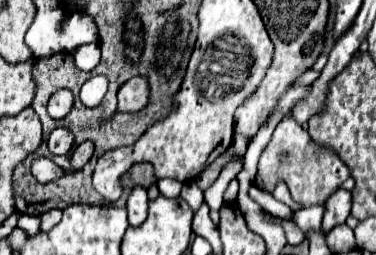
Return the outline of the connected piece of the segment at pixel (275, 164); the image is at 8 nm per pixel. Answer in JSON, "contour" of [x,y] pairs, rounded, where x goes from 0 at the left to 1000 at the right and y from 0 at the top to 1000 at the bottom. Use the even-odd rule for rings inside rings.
{"contour":[[[755,463],[734,494],[718,565],[691,612],[686,690],[676,722],[697,745],[723,753],[734,706],[755,706],[771,737],[782,792],[819,816],[819,808],[856,808],[920,698],[931,698],[931,667],[894,596],[862,580],[846,557],[830,557],[824,525],[798,486],[787,486],[771,463]],[[750,604],[766,604],[766,612],[750,620]]]}

